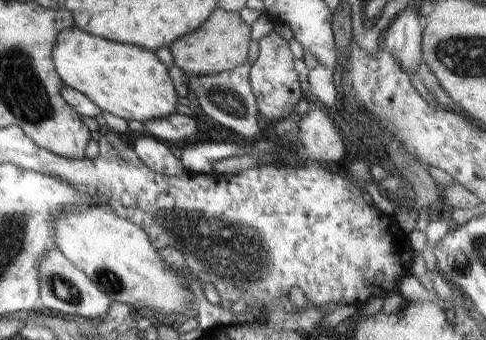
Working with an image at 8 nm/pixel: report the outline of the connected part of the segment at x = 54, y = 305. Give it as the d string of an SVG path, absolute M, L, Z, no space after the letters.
M59 248L50 249L46 256L40 259L38 274L39 288L41 288L38 309L49 307L49 309L55 309L61 313L73 313L73 315L77 315L77 321L100 320L105 317L112 300L76 265L73 265Z

